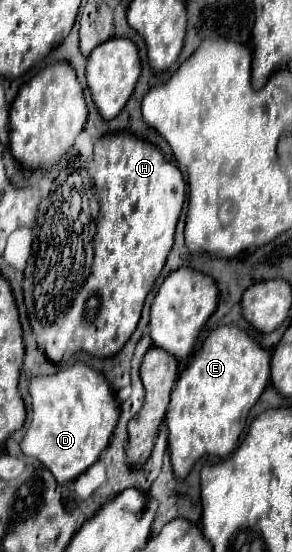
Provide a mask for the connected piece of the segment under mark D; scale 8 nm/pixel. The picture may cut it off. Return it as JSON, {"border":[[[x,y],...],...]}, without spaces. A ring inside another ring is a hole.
{"border":[[[74,362],[56,374],[32,378],[28,394],[32,398],[32,422],[20,442],[24,456],[40,460],[58,484],[74,482],[106,450],[120,416],[104,374],[84,362]]]}

